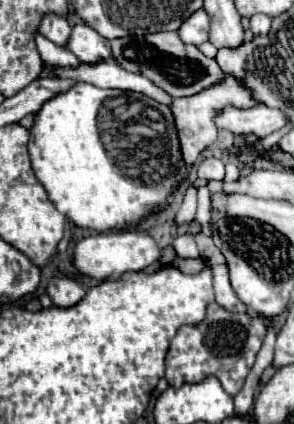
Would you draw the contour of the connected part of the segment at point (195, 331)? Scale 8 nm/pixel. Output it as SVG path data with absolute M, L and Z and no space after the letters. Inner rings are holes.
M210 303L210 307L206 309L206 319L202 319L202 323L180 327L170 341L170 349L166 353L166 381L172 387L180 387L182 383L202 383L206 377L214 375L222 383L224 391L230 397L236 397L244 385L248 371L254 365L256 353L266 335L264 317L248 313L246 319L248 327L234 327L232 311L226 311L218 303Z

